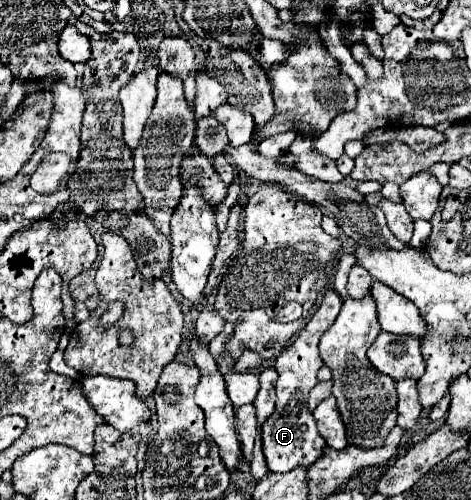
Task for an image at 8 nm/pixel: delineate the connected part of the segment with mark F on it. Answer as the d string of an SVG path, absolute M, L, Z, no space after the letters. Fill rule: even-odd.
M331 289L325 293L323 303L319 305L313 319L301 329L301 333L295 337L293 345L289 345L277 359L275 359L275 371L279 373L277 379L277 407L275 413L265 421L263 425L263 453L269 463L269 469L273 473L287 473L295 467L311 467L319 457L323 457L323 451L327 447L325 439L319 435L315 417L311 415L307 407L307 395L317 385L317 371L321 369L323 361L319 357L319 339L321 335L333 325L341 309L341 297Z

